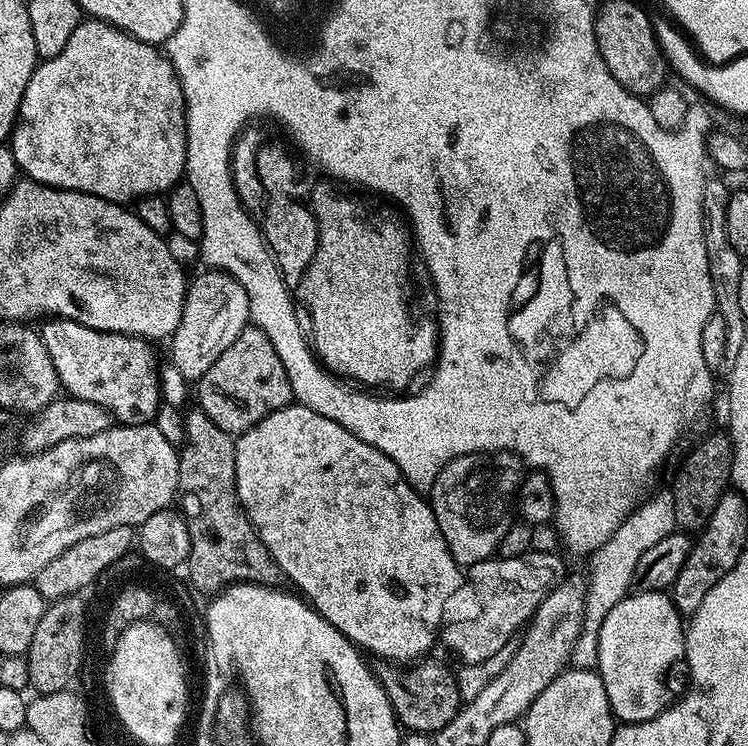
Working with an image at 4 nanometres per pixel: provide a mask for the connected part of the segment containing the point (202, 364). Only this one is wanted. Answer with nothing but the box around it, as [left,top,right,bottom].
[170,270,249,382]

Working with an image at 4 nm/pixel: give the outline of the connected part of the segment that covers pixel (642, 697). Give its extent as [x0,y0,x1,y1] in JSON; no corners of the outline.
[596,591,685,724]

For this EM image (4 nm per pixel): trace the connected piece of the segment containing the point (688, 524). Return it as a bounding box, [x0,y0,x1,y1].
[670,435,732,532]

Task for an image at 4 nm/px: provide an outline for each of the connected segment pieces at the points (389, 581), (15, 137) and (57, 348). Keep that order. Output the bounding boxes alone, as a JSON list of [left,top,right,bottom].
[[236,402,462,666],[10,18,184,202],[39,318,162,424]]

